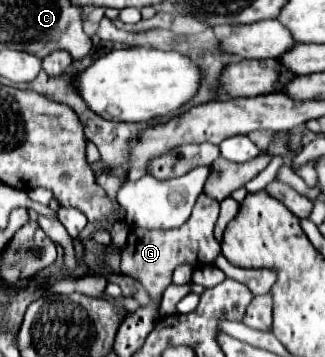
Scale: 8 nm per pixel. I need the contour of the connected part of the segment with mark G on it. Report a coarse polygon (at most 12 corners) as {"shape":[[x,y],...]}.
{"shape":[[201,194],[175,230],[131,228],[121,272],[151,298],[175,266],[215,262],[219,202]]}

